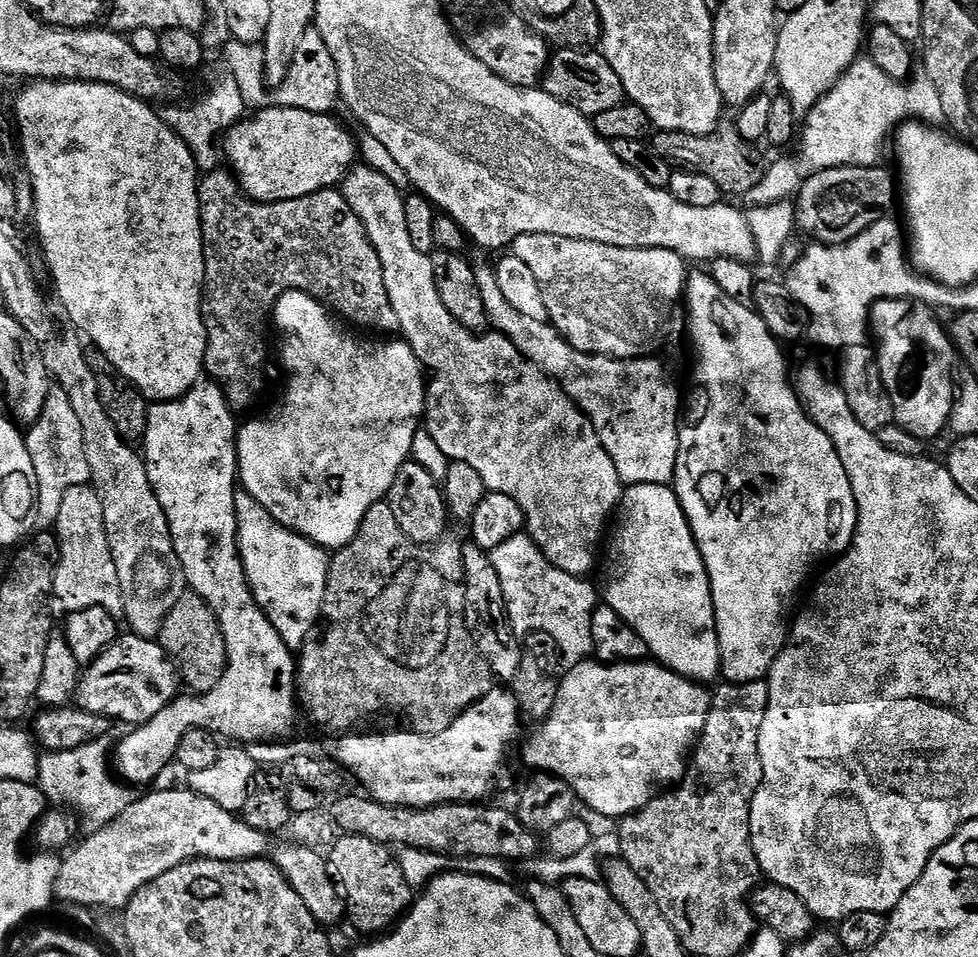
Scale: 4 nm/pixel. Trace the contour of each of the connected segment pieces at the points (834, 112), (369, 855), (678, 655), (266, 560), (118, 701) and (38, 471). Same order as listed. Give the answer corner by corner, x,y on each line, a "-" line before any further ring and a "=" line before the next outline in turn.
855,63
843,73
835,85
811,107
805,115
804,128
800,130
796,162
792,158
782,158
765,175
763,173
757,185
744,197
744,202
750,208
787,201
796,194
802,181
822,170
873,167
879,161
877,159
884,140
887,136
889,139
897,126
913,120
930,122
941,117
938,90
930,74
916,70
908,81
893,81
884,72
860,63
=
341,835
339,839
332,853
327,853
326,863
338,900
344,903
349,926
361,932
364,938
387,933
401,919
406,908
406,881
401,870
399,872
392,865
393,853
385,845
361,836
=
634,484
634,485
631,485
631,487
629,487
627,491
623,493
623,495
621,495
618,501
618,511
615,513
615,516
614,516
614,524
615,524
615,520
616,520
616,529
614,529
612,532
612,541
610,541
608,544
608,557
606,557
604,560
604,600
603,600
603,603
610,610
614,610
614,614
618,616
618,618
620,619
620,621
622,621
623,624
627,624
628,627
632,628
633,631
636,632
638,638
640,638
642,642
644,643
645,649
647,649
647,651
651,653
651,655
653,652
653,654
656,655
653,657
655,657
655,659
659,661
659,663
663,664
664,667
669,668
672,672
677,672
679,676
684,676
685,679
687,680
692,680
695,682
708,682
704,680
712,680
715,678
715,676
719,677
721,675
720,643
718,642
718,638
716,637
716,615
712,610
712,592
708,588
708,575
704,573
704,563
702,562
702,558
700,557
700,551
696,549
696,542
695,540
692,539
692,532
688,528
688,519
684,516
683,510
680,509
680,503
676,501
675,492
672,491
671,487
665,486
663,484
=
247,498
241,500
241,504
239,501
234,508
234,532
236,528
234,544
238,549
246,587
251,593
252,599
256,601
256,605
268,617
269,623
272,624
272,628
282,642
288,649
298,650
313,631
324,607
324,587
328,581
329,557
326,555
325,549
317,548
311,541
300,537
296,532
291,532
289,528
277,524
256,501
=
133,634
121,635
103,653
83,669
79,677
75,703
84,712
107,716
113,722
139,726
158,710
165,708
178,695
178,672
173,661
155,639
144,639
=
51,385
43,412
25,433
25,444
35,467
34,483
39,503
50,509
60,506
60,498
66,490
89,481
82,446
82,431
68,397
58,385

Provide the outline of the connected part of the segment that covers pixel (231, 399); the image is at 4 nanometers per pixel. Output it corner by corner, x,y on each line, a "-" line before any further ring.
215,170
207,173
197,183
196,199
198,201
198,227
202,241
202,324
206,329
206,343
204,346
204,372
207,373
221,391
224,392
224,399
233,409
248,408
252,404
252,387
256,384
256,375
260,372
260,367
264,364
264,332
260,329
260,323
266,320
266,313
275,305
277,298
283,292
305,292
308,296
315,296
321,301
328,302
331,296
335,308
338,310
341,321
349,320
352,324
372,324
380,316
380,308
385,307
385,294
383,288
383,274
380,272
379,260
367,240
360,222
352,216
348,208
345,207
342,196
334,190
315,192
302,198
293,200
279,200
276,204
262,204
253,202
245,198
239,185
223,170

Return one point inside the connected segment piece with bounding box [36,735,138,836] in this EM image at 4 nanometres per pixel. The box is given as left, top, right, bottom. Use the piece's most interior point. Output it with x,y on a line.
77,780

